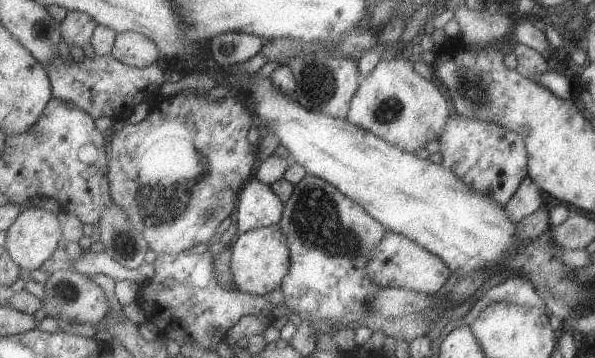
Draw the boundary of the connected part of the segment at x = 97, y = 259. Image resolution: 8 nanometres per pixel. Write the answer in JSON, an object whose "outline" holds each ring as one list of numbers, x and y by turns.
{"outline":[[102,251,101,253,90,252,89,256,84,254,76,262,73,262,71,259,70,261,73,265,72,269,78,273,86,275,102,273,102,275,112,278,115,283,124,280,141,279,138,274,140,270,131,270,122,266,120,262,116,262,106,251]]}

